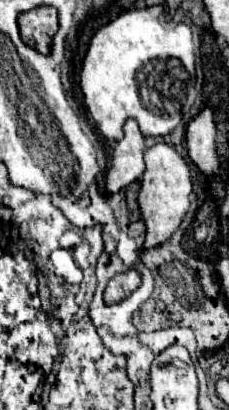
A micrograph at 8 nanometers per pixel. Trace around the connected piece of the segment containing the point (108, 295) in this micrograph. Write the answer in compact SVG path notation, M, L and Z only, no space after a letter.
M130 269L126 273L118 273L106 285L106 289L104 289L104 301L106 303L118 303L118 301L126 299L138 285L140 285L140 275L134 269Z

